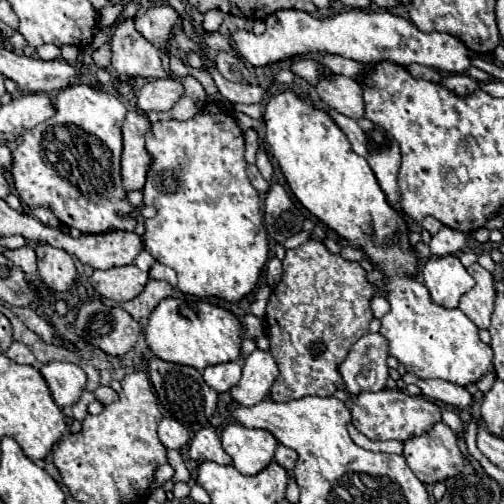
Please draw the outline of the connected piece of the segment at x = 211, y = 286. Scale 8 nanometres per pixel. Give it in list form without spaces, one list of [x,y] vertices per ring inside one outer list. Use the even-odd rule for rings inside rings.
[[[221,106],[219,112],[199,110],[193,118],[181,120],[159,120],[153,122],[147,136],[145,148],[153,162],[147,172],[143,186],[143,204],[157,210],[155,218],[145,220],[143,246],[161,264],[171,266],[179,278],[179,290],[199,298],[215,294],[227,302],[237,302],[249,294],[269,260],[269,242],[263,226],[263,212],[259,194],[251,186],[245,168],[245,136],[231,112]]]

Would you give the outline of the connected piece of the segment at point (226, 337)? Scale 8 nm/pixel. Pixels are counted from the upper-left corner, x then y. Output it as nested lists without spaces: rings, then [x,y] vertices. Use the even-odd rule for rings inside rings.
[[[165,298],[151,314],[145,326],[145,338],[153,354],[161,360],[187,364],[199,372],[207,366],[231,362],[241,358],[243,324],[229,310],[211,304],[207,300],[197,300],[189,304],[185,298]]]

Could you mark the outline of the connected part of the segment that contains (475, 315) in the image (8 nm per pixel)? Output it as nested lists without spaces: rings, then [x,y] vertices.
[[[477,262],[471,264],[467,272],[475,278],[475,286],[461,296],[459,310],[463,310],[465,316],[477,324],[477,328],[489,328],[495,302],[495,278]]]

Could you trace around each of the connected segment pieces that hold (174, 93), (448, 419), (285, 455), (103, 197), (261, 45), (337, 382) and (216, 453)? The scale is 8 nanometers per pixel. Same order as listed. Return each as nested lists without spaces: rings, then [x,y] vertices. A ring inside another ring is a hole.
[[[175,78],[149,80],[137,92],[137,108],[143,112],[171,110],[173,104],[183,96],[183,84]]]
[[[441,408],[441,420],[455,432],[455,434],[459,434],[459,432],[463,432],[463,424],[461,424],[461,420],[459,420],[459,416],[453,412],[453,410],[447,410],[447,408]]]
[[[279,444],[277,452],[275,452],[275,462],[277,462],[279,466],[283,466],[285,470],[293,470],[293,466],[295,466],[297,458],[299,458],[299,456],[297,456],[297,452],[295,452],[295,450],[285,448],[283,444]]]
[[[73,84],[63,88],[53,98],[55,114],[23,134],[23,142],[13,150],[13,182],[19,198],[29,208],[51,208],[61,224],[77,228],[83,234],[99,234],[107,230],[135,228],[135,218],[129,216],[133,206],[127,202],[127,192],[121,186],[121,122],[125,120],[127,108],[113,94],[97,90],[89,84]]]
[[[279,10],[265,18],[267,30],[261,36],[253,32],[233,32],[231,40],[237,46],[237,54],[251,66],[267,66],[289,56],[301,56],[309,52],[319,54],[339,54],[359,62],[381,62],[389,60],[401,66],[421,64],[435,68],[445,74],[463,74],[471,66],[465,44],[441,32],[421,32],[409,20],[395,16],[391,12],[369,12],[369,10],[345,10],[341,14],[329,16],[325,20],[315,18],[301,10]]]
[[[309,238],[301,246],[287,250],[281,282],[273,288],[265,314],[271,354],[279,366],[279,376],[271,386],[271,400],[285,402],[303,396],[333,396],[337,388],[345,388],[339,364],[345,360],[349,348],[369,332],[369,322],[373,320],[369,302],[375,294],[377,288],[367,280],[365,268],[359,262],[349,262],[339,254],[331,254],[323,242]]]
[[[201,428],[187,446],[187,454],[195,462],[211,460],[217,464],[231,464],[229,454],[221,448],[221,440],[213,428]]]

